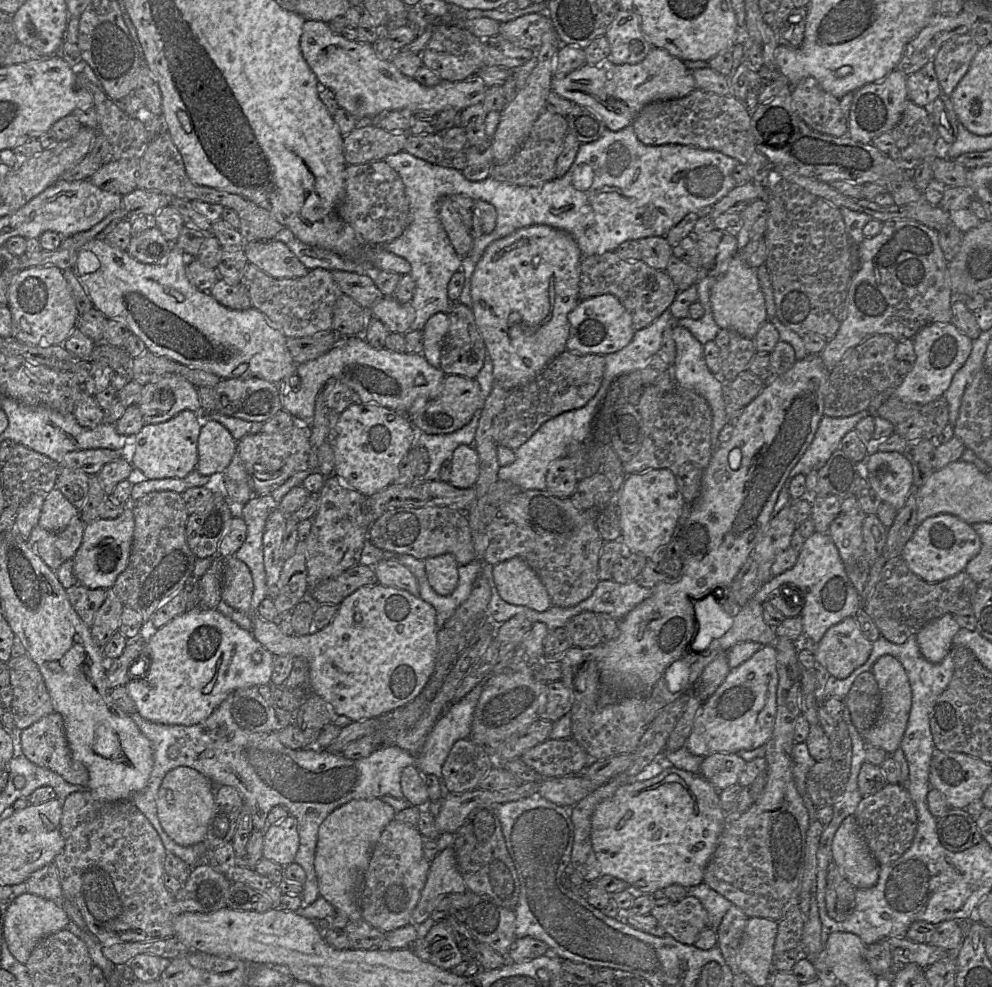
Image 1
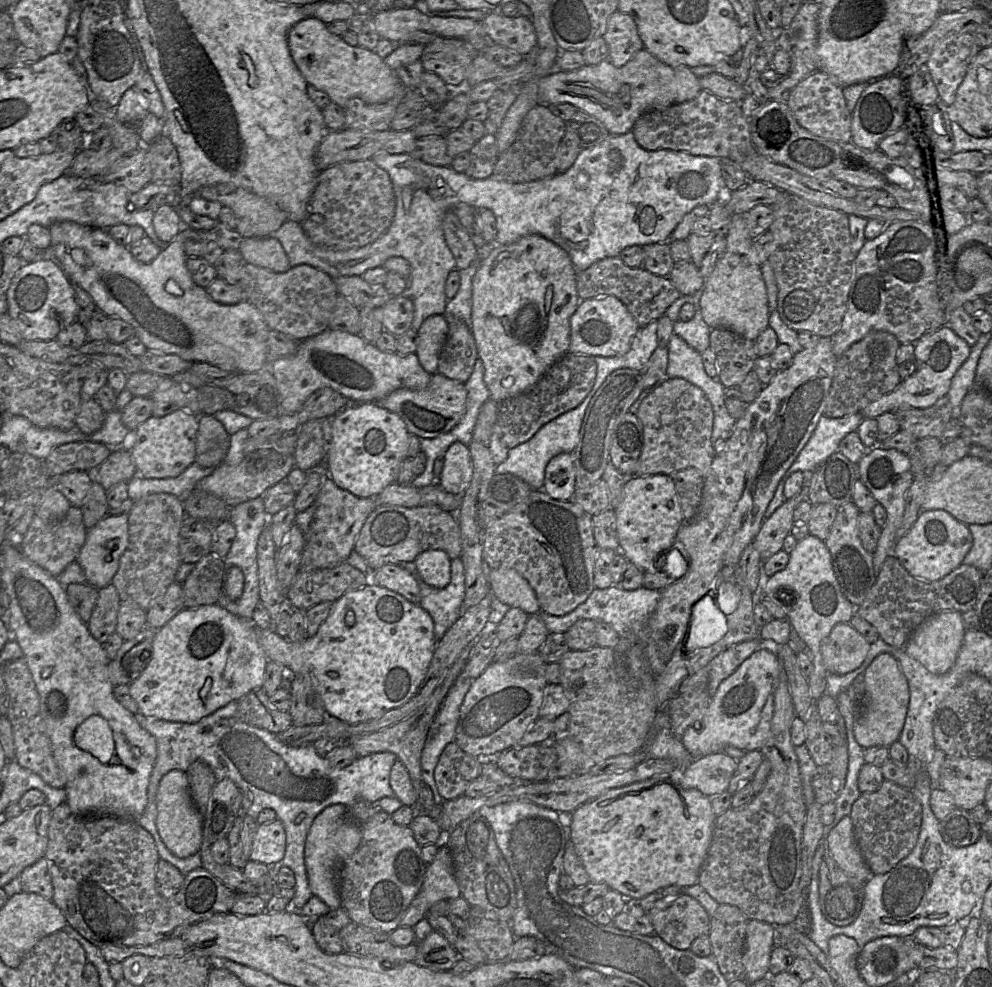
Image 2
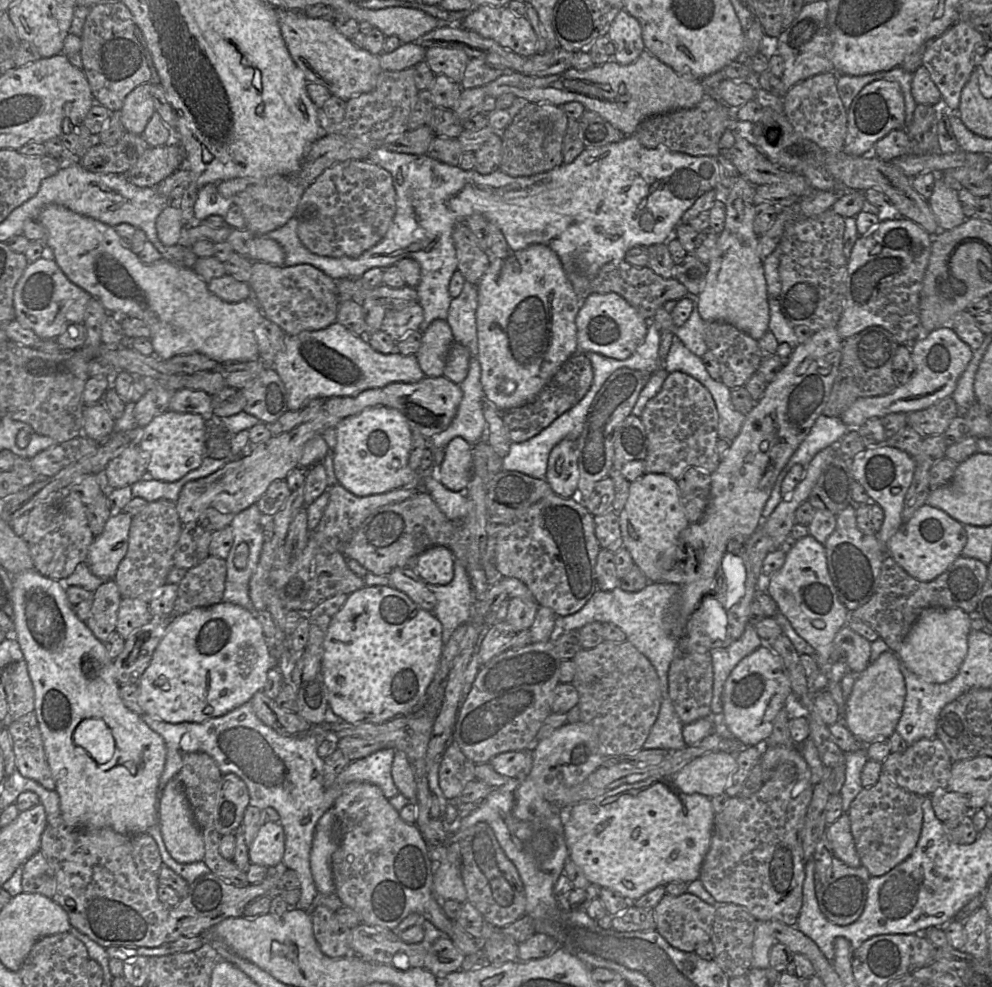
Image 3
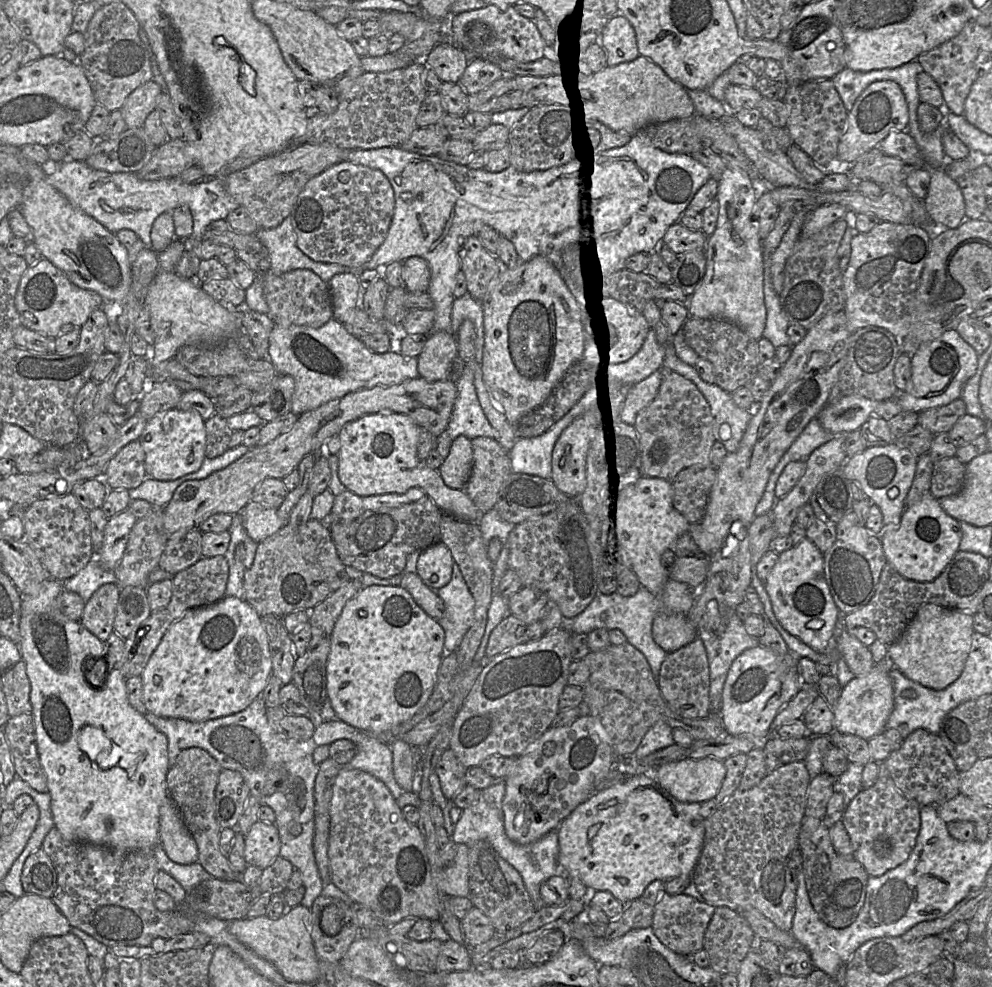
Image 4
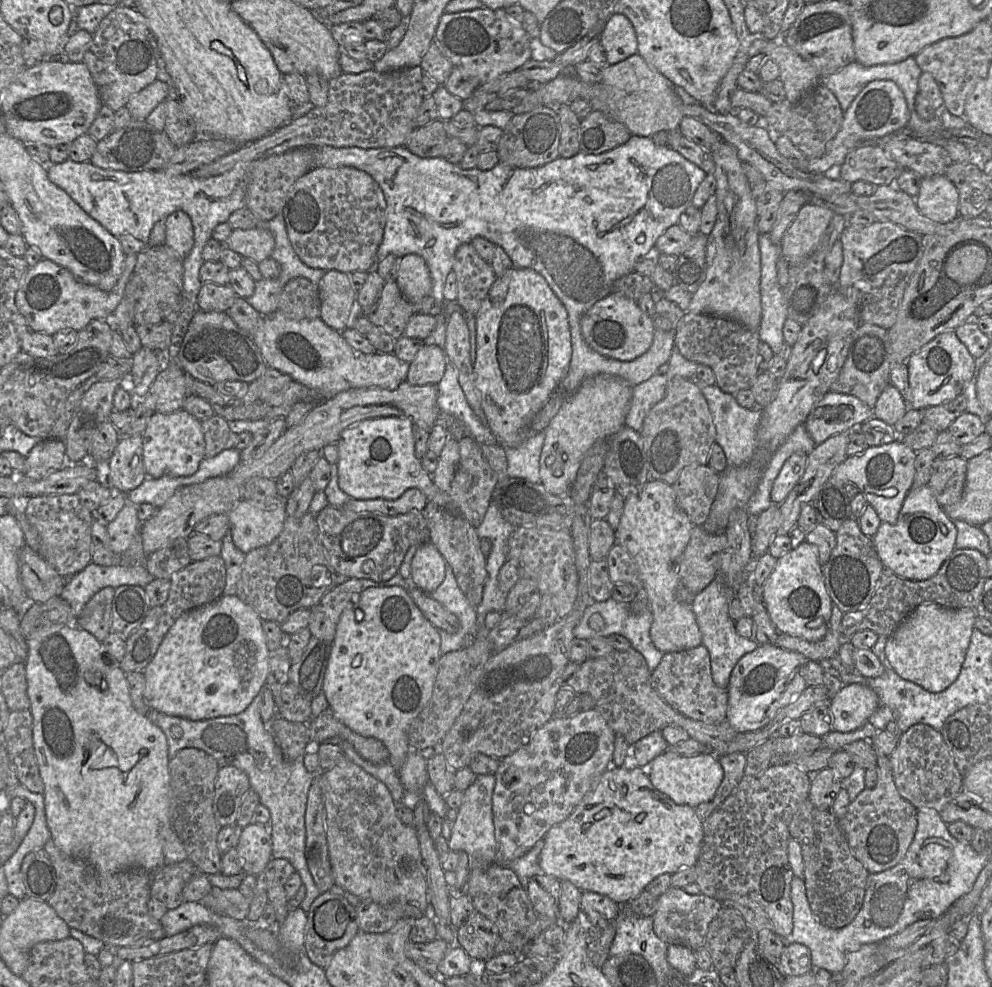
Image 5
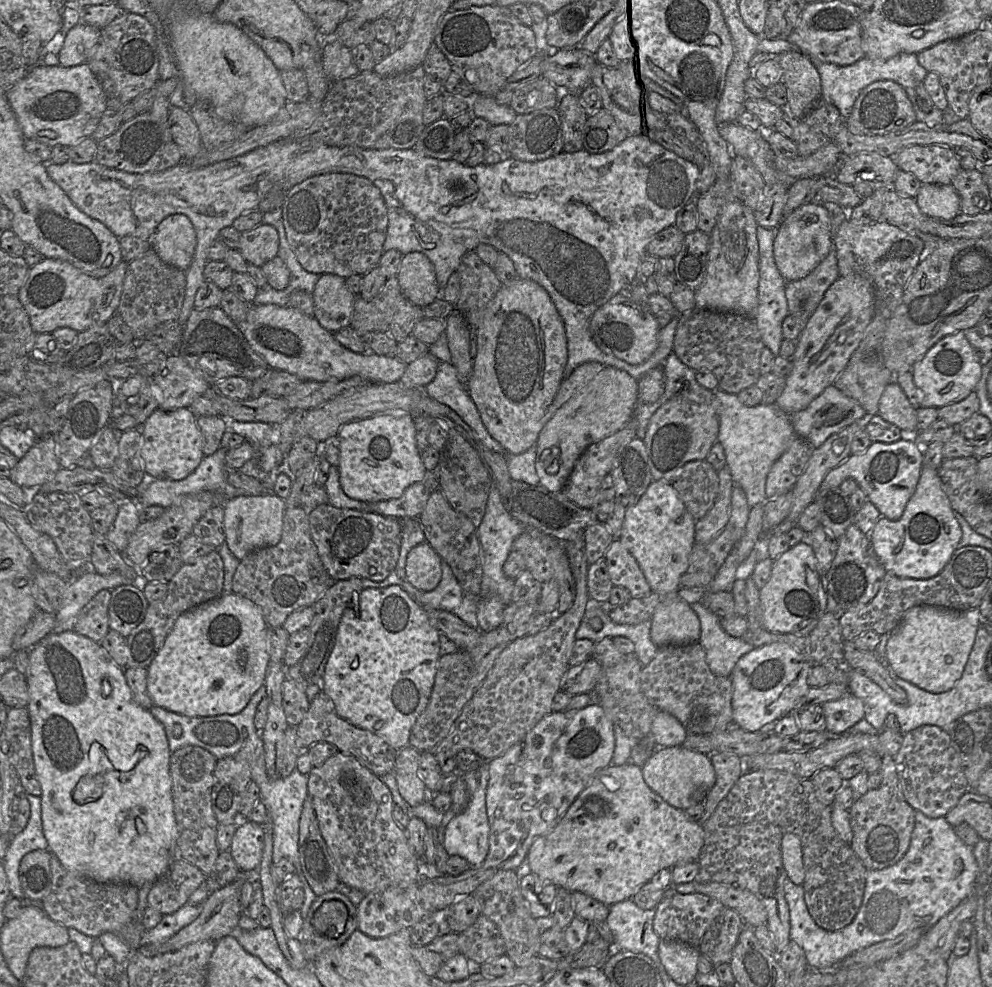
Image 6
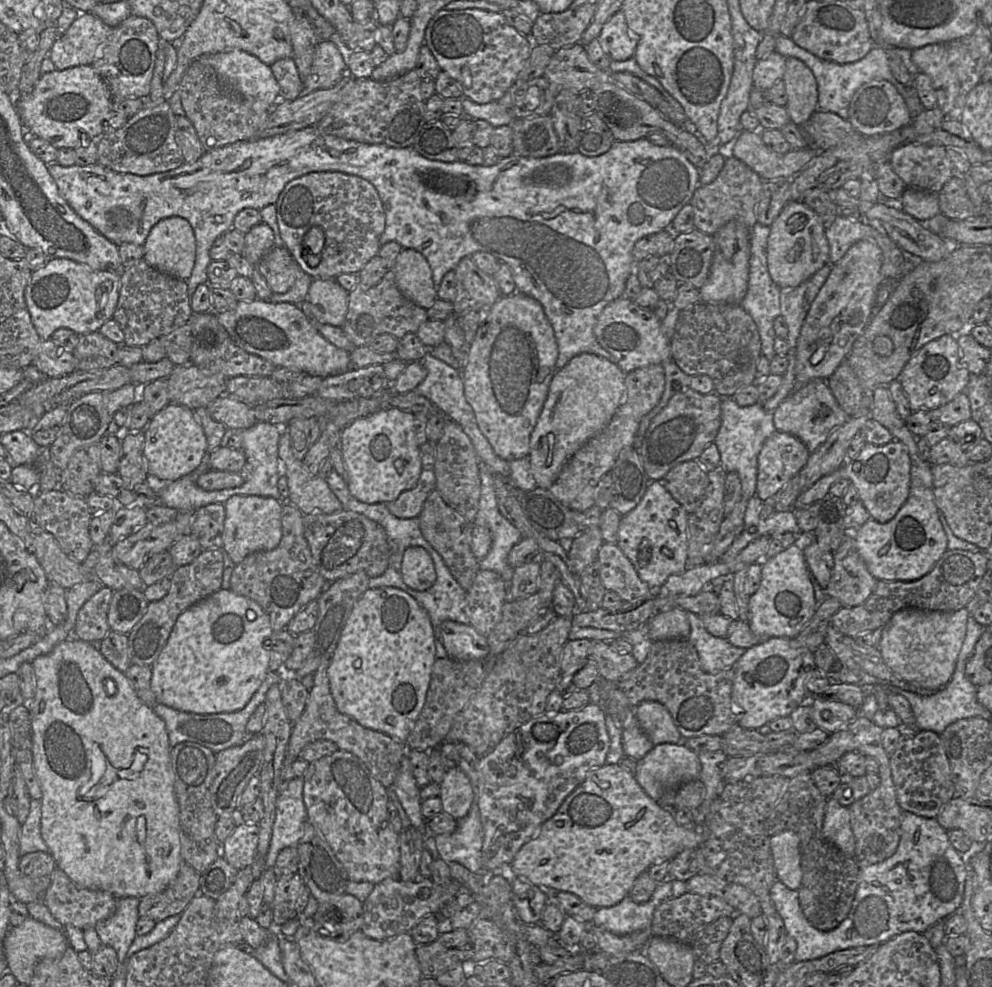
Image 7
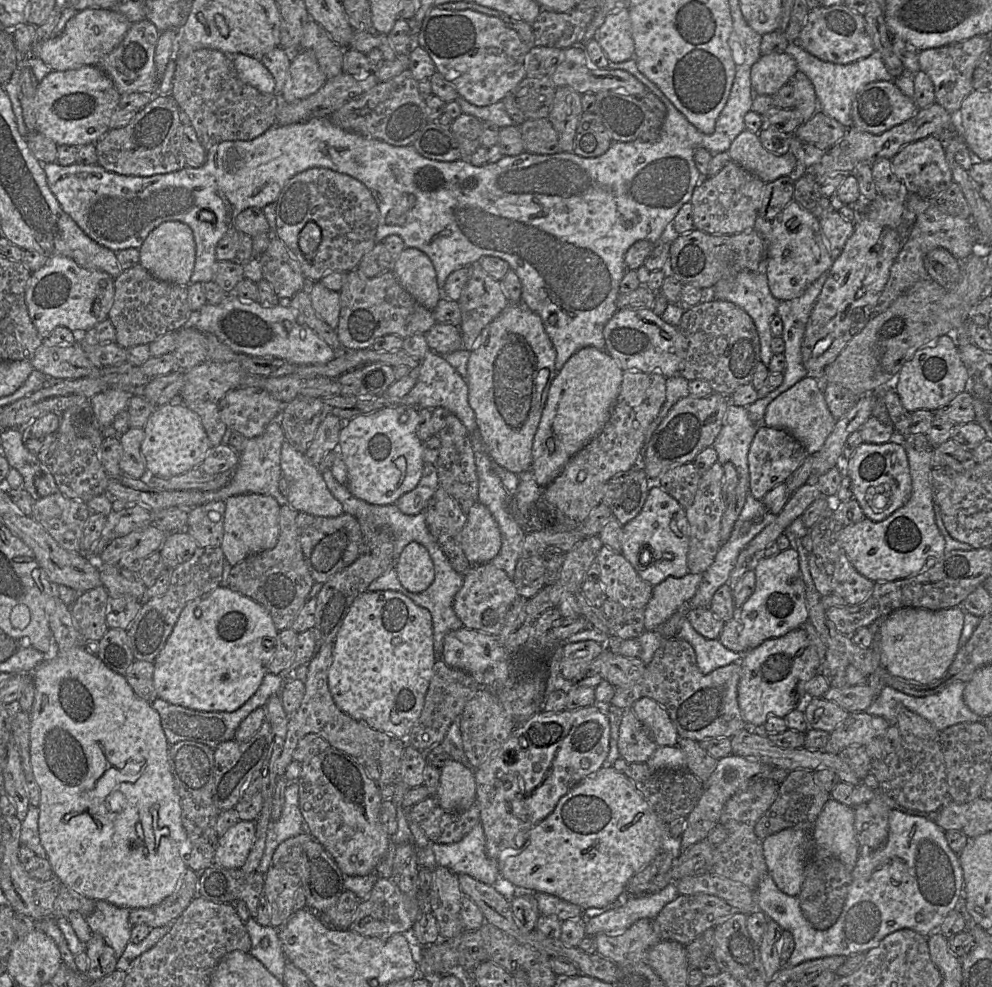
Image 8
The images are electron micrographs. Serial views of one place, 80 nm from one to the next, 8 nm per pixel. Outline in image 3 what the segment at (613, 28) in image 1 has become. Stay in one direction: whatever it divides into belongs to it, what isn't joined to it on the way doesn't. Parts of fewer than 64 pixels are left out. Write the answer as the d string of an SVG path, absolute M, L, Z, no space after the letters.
M623 8L612 21L607 37L614 47L612 60L620 65L634 62L645 50L639 22Z

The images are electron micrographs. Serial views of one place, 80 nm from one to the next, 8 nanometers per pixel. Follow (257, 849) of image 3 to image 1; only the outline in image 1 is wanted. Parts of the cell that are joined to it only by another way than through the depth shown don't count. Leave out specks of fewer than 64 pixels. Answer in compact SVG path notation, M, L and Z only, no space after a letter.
M288 815L283 820L265 828L263 857L280 866L294 862L299 848L299 834L296 819Z

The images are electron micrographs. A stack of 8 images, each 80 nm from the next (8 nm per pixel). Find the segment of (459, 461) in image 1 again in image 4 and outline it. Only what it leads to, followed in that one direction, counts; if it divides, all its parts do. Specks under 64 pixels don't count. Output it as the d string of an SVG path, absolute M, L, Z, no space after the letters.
M456 436L452 439L447 456L438 468L444 484L451 489L464 489L471 469L469 438Z

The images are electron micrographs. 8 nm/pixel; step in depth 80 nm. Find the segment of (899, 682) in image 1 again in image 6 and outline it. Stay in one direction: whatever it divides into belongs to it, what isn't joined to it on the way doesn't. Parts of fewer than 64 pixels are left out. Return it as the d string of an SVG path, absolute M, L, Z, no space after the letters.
M851 692L837 700L825 702L822 709L826 720L825 732L830 736L846 733L865 715L863 701Z

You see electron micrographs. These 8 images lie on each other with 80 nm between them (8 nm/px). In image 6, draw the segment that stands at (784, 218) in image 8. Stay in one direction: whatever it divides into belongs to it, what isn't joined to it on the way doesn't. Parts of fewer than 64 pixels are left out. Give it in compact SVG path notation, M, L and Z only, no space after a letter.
M819 203L798 207L783 218L775 230L773 253L776 266L786 282L800 280L809 275L832 249L830 218Z

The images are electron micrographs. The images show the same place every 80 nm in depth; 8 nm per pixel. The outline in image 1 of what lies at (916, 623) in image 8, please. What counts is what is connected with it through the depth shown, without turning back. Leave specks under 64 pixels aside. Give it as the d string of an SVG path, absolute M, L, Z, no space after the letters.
M944 614L924 625L916 634L918 647L931 663L941 662L953 647L953 637L960 626L953 614Z

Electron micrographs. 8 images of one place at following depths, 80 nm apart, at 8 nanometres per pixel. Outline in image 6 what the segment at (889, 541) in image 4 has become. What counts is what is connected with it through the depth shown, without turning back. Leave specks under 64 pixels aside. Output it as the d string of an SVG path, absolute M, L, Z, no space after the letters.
M922 466L915 490L900 518L891 521L880 517L866 535L887 573L906 579L927 579L938 574L957 549L962 532L942 490L937 468Z

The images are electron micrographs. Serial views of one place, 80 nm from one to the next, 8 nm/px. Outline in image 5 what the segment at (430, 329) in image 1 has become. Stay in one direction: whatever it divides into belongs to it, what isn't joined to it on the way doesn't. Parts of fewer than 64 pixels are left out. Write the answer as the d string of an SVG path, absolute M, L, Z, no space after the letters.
M423 345L415 359L409 363L406 382L411 385L436 384L442 379L448 359L443 348Z

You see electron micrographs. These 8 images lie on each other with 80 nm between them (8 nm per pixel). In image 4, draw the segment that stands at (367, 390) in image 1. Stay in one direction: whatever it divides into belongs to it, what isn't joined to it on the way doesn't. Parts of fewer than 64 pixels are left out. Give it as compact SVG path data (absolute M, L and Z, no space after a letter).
M334 318L319 328L275 324L269 338L268 359L280 375L289 375L294 379L295 391L291 412L298 416L351 392L372 389L376 386L389 387L419 377L417 357L402 355L397 349L397 340L395 347L390 351L374 353L363 344L360 338L349 333L346 327Z

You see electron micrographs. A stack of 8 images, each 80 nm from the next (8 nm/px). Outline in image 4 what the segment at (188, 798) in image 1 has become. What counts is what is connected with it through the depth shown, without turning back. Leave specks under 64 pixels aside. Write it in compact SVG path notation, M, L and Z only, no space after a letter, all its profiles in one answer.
M170 797L161 805L159 824L160 844L170 860L181 865L198 862L197 844Z

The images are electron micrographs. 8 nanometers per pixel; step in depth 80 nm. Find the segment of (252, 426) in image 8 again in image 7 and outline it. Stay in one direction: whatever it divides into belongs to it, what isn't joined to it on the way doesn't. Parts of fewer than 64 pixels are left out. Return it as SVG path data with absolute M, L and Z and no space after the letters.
M226 394L210 402L206 409L215 420L231 429L247 429L255 425L255 406L250 406Z

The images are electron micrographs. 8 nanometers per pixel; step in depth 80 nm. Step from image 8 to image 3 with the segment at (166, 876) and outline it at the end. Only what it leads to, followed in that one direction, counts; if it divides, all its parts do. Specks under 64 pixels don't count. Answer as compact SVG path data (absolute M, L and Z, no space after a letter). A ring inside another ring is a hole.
M34 569L13 576L12 581L12 636L20 645L33 684L34 713L41 731L45 755L55 780L55 791L60 798L63 821L67 826L81 830L110 828L126 835L147 833L148 828L158 823L157 789L166 763L166 746L163 738L124 705L119 695L120 684L115 677L113 660L104 643L94 636L86 623L72 610L64 584L47 578ZM88 718L103 719L112 731L115 751L105 764L97 764L88 753L74 744L73 734L76 727L83 719ZM128 763L136 765L136 774L132 775L128 771Z

